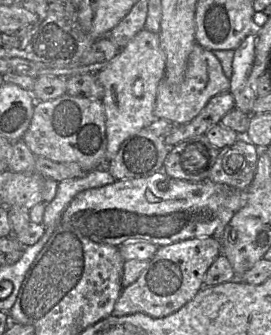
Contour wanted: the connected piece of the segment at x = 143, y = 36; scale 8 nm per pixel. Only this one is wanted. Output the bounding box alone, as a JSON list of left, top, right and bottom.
[96,28,166,163]

